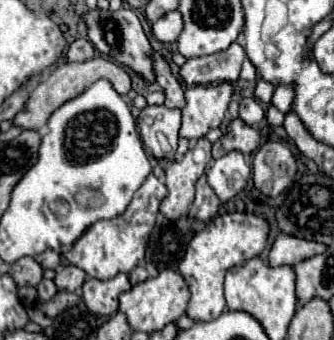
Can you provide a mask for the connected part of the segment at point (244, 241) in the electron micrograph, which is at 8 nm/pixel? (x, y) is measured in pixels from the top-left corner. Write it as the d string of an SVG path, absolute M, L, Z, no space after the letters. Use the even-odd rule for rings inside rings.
M225 213L217 215L201 233L197 233L191 239L185 257L179 265L179 273L183 275L191 291L187 317L191 317L193 321L213 321L225 311L225 297L223 297L225 273L231 267L251 257L257 257L267 243L267 231L269 225L261 217L247 213Z

